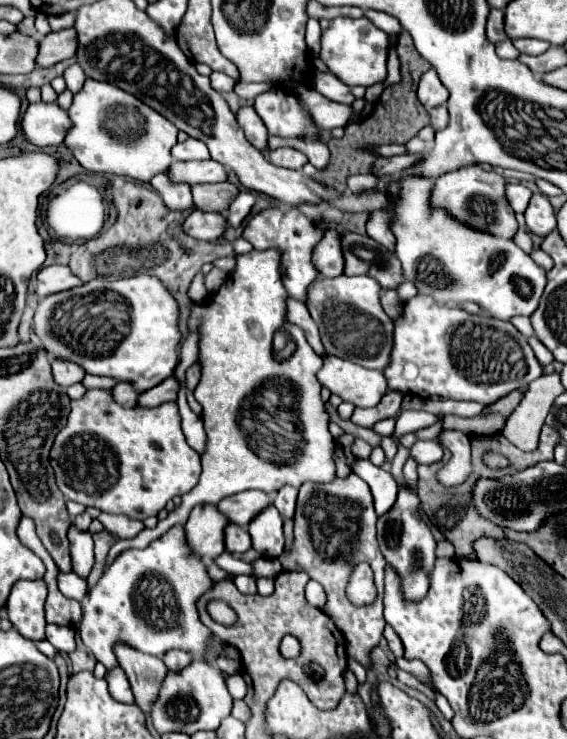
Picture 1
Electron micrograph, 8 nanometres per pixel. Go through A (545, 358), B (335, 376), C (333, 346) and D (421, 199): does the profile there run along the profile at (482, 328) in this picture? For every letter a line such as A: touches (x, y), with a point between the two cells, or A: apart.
A: touches (534, 353)
B: touches (386, 380)
C: touches (393, 345)
D: touches (437, 301)

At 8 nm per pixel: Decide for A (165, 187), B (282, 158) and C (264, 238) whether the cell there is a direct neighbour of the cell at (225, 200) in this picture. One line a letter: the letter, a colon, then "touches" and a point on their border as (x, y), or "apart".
A: touches (192, 196)
B: apart
C: apart

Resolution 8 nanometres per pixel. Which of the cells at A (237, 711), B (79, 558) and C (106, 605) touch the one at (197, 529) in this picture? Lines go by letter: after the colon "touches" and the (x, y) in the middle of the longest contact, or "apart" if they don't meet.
A: apart
B: apart
C: touches (190, 546)

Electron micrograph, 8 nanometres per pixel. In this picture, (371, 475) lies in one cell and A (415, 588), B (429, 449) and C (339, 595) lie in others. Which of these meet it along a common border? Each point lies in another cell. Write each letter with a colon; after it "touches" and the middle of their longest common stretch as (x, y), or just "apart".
A: touches (393, 503)
B: apart
C: touches (369, 488)

